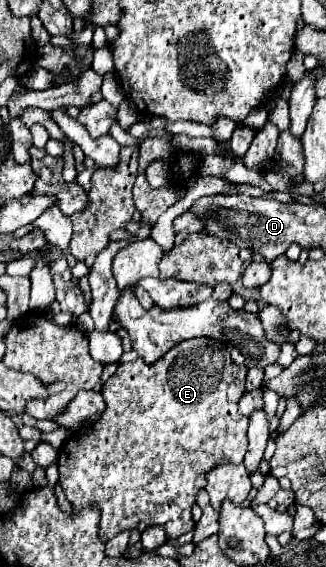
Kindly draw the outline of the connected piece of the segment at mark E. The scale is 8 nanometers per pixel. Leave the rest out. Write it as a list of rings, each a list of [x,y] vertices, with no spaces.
[[[196,337],[196,339],[190,339],[190,341],[182,341],[152,365],[144,363],[142,359],[136,359],[134,363],[120,363],[118,365],[116,373],[102,385],[102,395],[104,395],[104,399],[108,403],[108,411],[104,411],[104,415],[96,423],[90,423],[86,427],[80,427],[74,433],[70,433],[68,439],[64,441],[64,447],[60,449],[60,455],[58,455],[60,485],[62,485],[62,491],[64,491],[66,499],[72,503],[74,511],[82,511],[86,505],[94,505],[94,507],[100,509],[100,541],[106,543],[108,539],[112,539],[116,533],[120,533],[124,529],[134,530],[141,521],[148,527],[152,527],[152,525],[162,527],[164,533],[166,533],[166,539],[176,539],[176,537],[184,535],[184,533],[192,531],[194,523],[192,523],[190,507],[194,505],[198,489],[204,487],[206,475],[220,463],[240,465],[244,455],[246,455],[248,417],[242,417],[238,413],[238,401],[246,393],[246,389],[244,389],[246,371],[248,371],[246,367],[234,365],[226,345],[216,341],[216,339],[212,339],[212,337]]]

